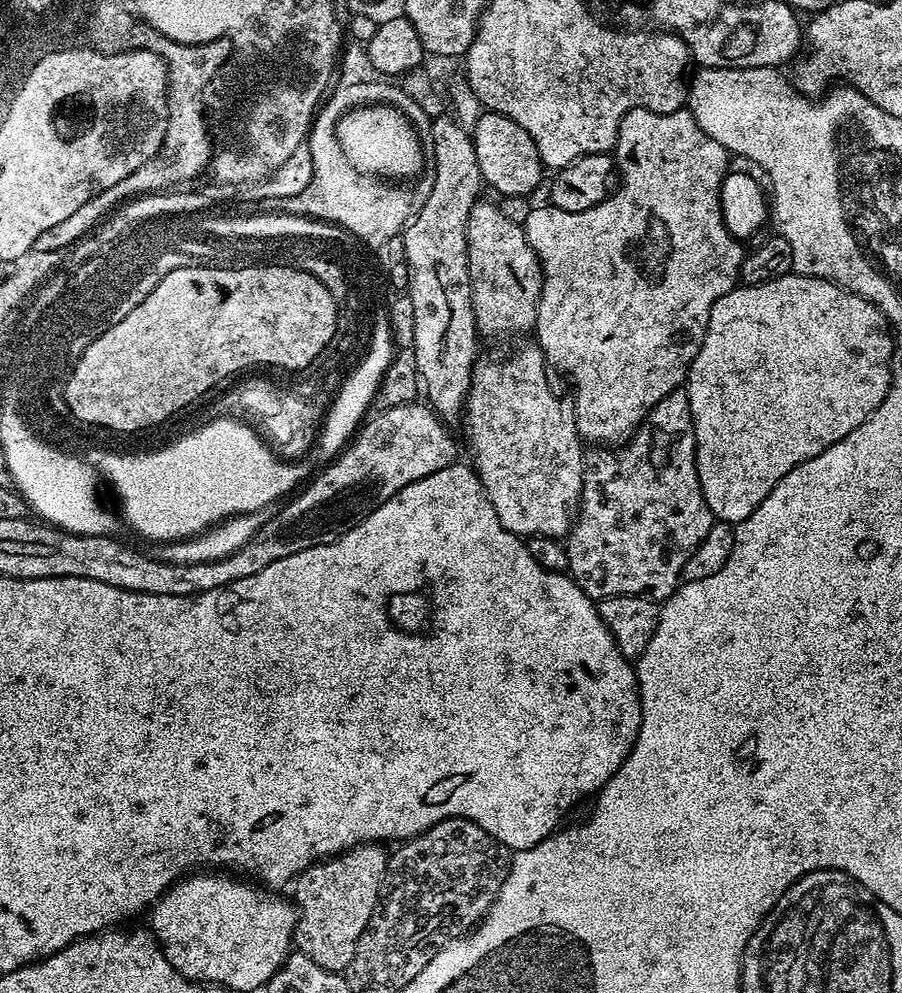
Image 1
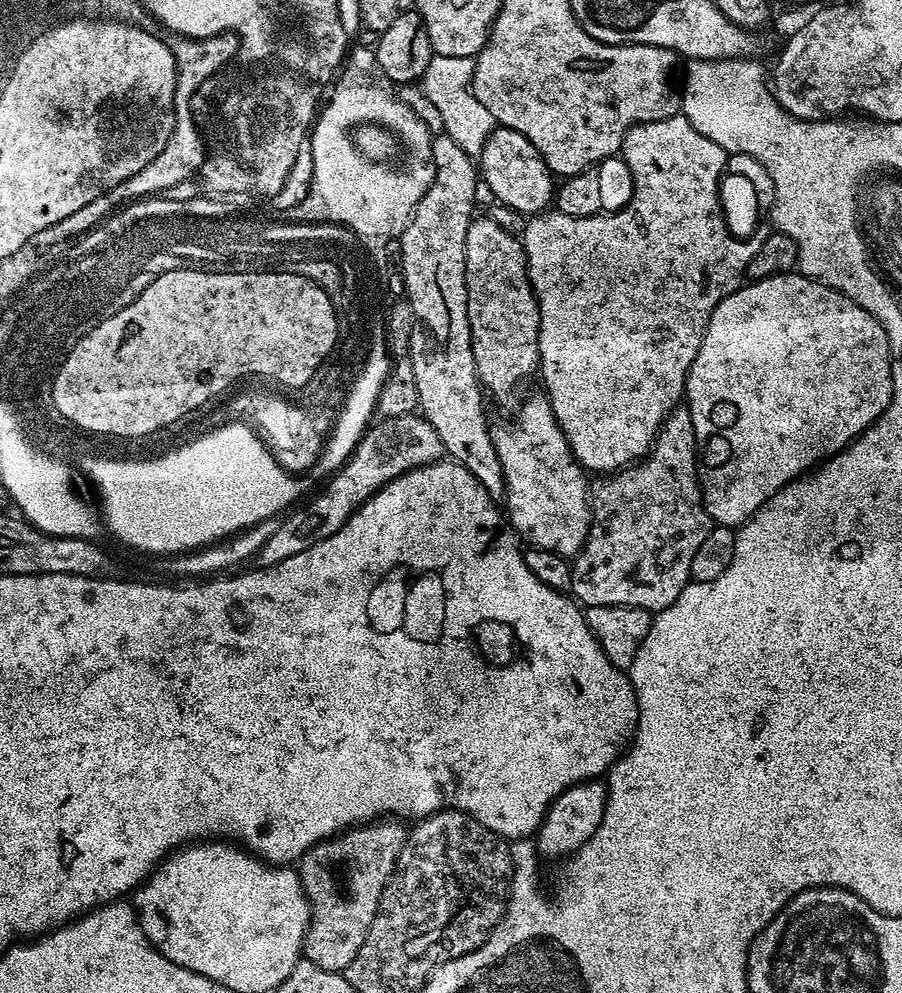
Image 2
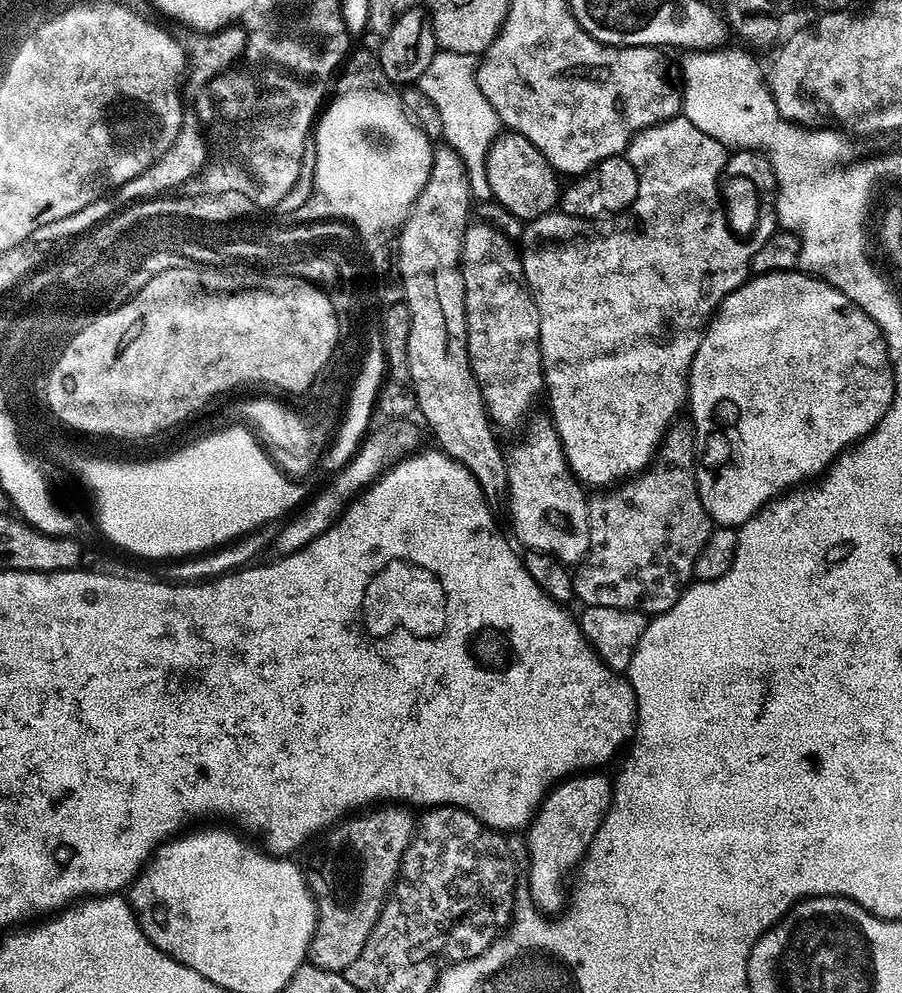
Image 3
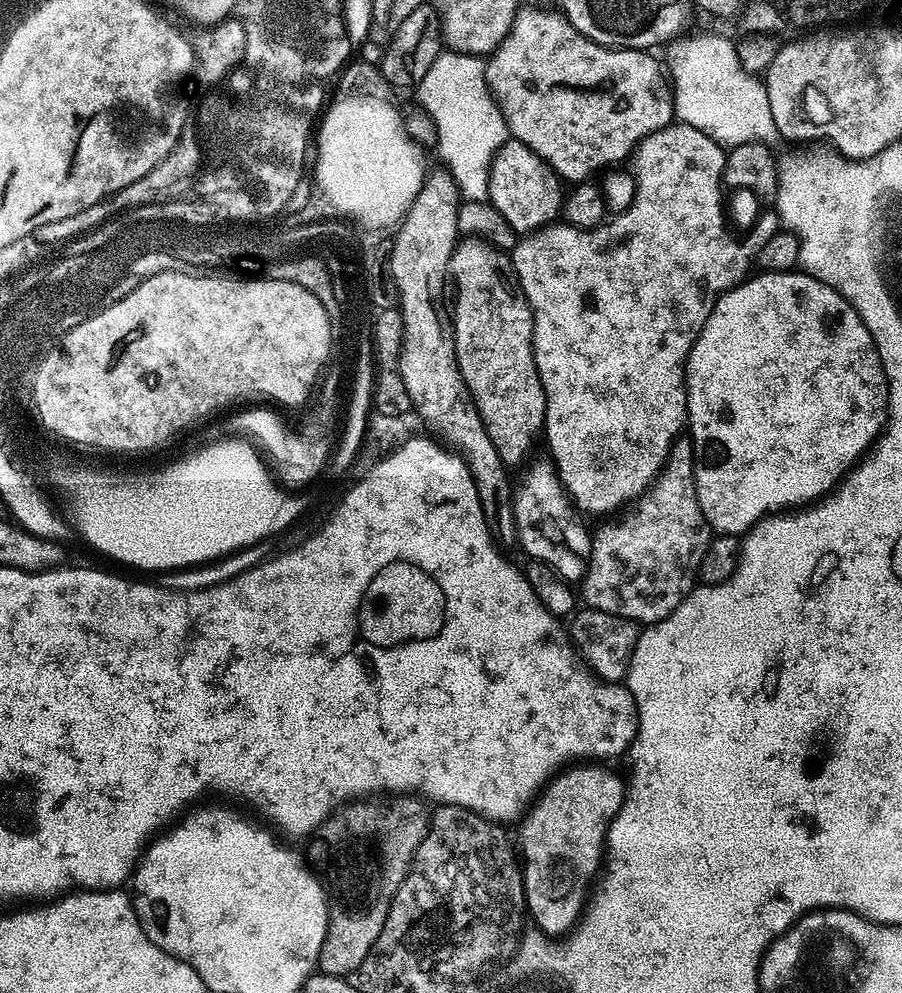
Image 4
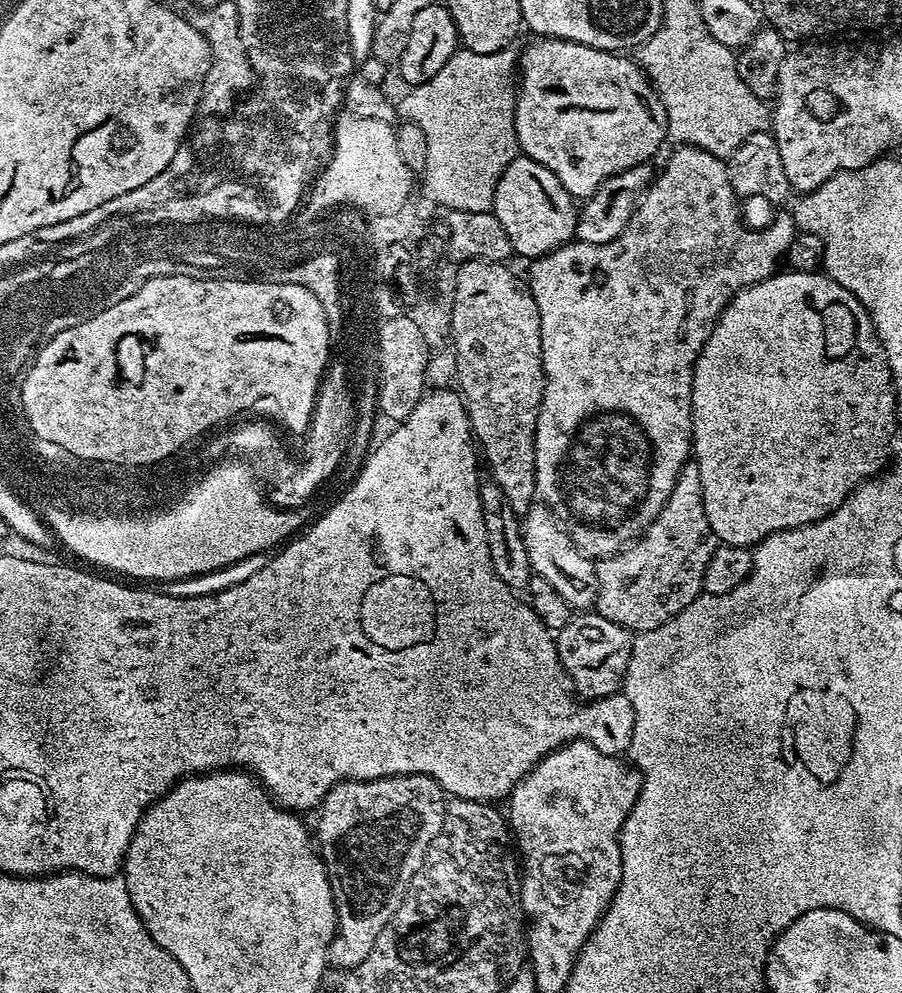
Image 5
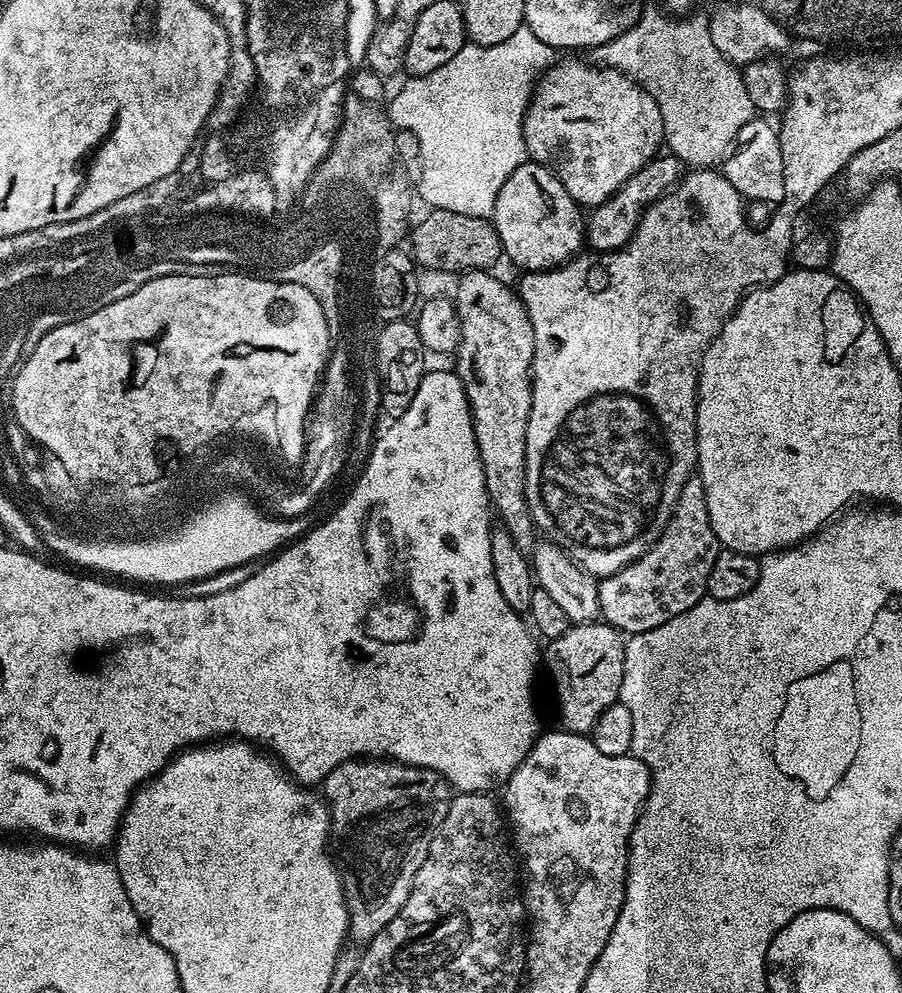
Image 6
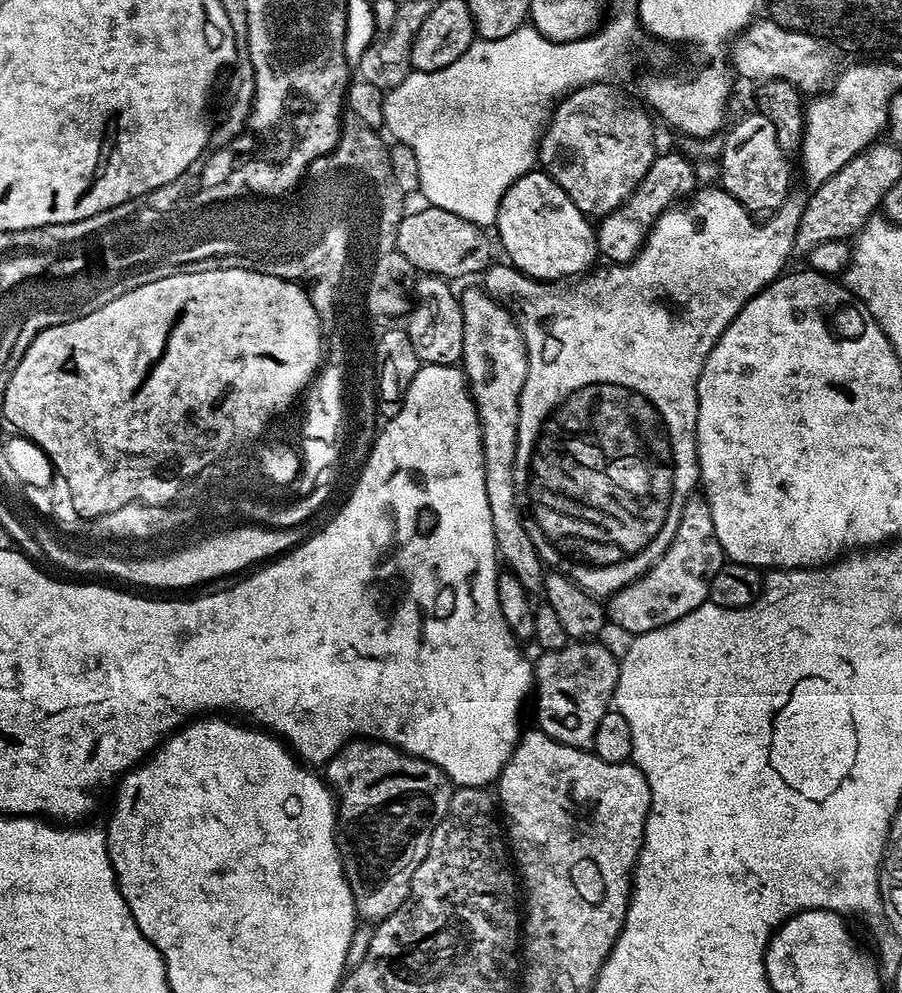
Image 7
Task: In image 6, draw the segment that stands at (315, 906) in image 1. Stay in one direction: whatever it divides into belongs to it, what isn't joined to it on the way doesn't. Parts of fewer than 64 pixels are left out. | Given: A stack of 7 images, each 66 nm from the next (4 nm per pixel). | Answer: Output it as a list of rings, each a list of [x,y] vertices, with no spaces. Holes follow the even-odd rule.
[[[357,758],[342,762],[322,781],[323,788],[323,799],[330,805],[330,855],[336,865],[336,871],[340,873],[340,881],[342,882],[344,901],[348,911],[348,936],[351,939],[354,938],[361,940],[361,942],[367,942],[373,940],[387,926],[390,918],[394,918],[394,914],[398,914],[398,910],[402,910],[402,906],[412,889],[414,878],[426,858],[432,836],[436,833],[436,828],[442,822],[442,818],[446,818],[446,810],[448,809],[449,802],[452,801],[454,792],[448,781],[434,770],[419,768],[413,764],[400,764],[397,760],[387,758]]]

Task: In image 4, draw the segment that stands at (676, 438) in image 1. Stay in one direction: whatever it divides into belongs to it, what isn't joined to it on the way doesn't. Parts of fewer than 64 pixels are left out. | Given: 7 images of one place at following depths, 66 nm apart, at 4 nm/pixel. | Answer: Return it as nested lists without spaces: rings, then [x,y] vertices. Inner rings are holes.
[[[677,439],[668,453],[663,471],[640,497],[635,508],[636,513],[626,517],[621,524],[610,524],[597,536],[595,533],[591,537],[592,552],[588,555],[588,572],[582,581],[582,600],[589,608],[597,608],[606,614],[635,620],[637,625],[647,626],[670,615],[697,587],[700,563],[714,539],[712,527],[702,514],[702,506],[698,506],[696,456],[692,453],[691,439]]]

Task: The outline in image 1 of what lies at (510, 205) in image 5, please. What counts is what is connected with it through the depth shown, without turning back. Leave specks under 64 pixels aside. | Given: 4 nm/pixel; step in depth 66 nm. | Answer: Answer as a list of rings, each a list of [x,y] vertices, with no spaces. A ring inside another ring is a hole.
[[[481,111],[470,132],[474,142],[474,154],[478,158],[478,170],[481,181],[488,184],[501,197],[522,196],[531,197],[531,192],[540,184],[540,179],[546,175],[546,169],[540,162],[540,155],[526,130],[518,126],[510,118],[497,112]]]

